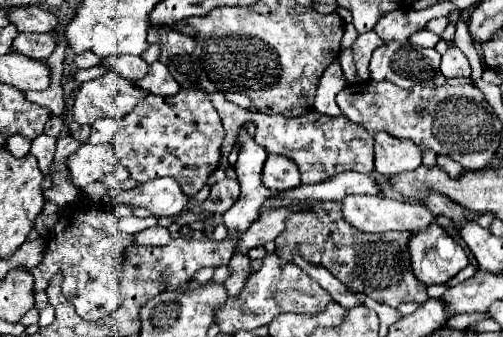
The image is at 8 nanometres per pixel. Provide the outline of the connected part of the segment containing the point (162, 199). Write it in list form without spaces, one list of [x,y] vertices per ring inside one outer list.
[[[156,178],[132,190],[110,190],[114,204],[144,206],[154,216],[176,216],[190,206],[192,196],[182,194],[172,178]]]

